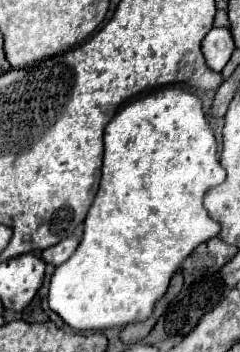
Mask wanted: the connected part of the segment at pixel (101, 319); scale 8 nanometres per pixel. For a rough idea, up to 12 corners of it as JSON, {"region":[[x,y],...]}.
{"region":[[202,99],[106,125],[100,189],[48,305],[76,331],[146,321],[220,233]]}

